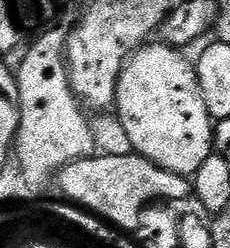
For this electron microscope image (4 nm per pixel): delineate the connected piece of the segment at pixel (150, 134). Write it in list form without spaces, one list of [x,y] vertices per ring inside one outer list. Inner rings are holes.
[[[149,43],[132,54],[116,84],[114,113],[126,129],[126,135],[130,135],[130,142],[139,156],[180,177],[191,178],[214,153],[214,119],[208,113],[196,66],[184,56],[181,50],[163,43]]]

